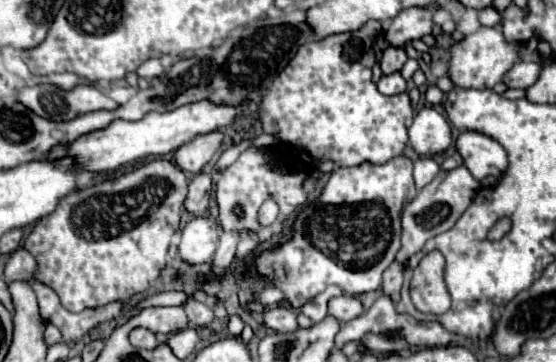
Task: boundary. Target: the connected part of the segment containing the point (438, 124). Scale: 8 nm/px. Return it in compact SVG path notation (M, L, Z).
M422 108L414 116L412 126L408 128L408 138L414 152L422 156L444 152L452 144L450 126L446 118L434 108Z

